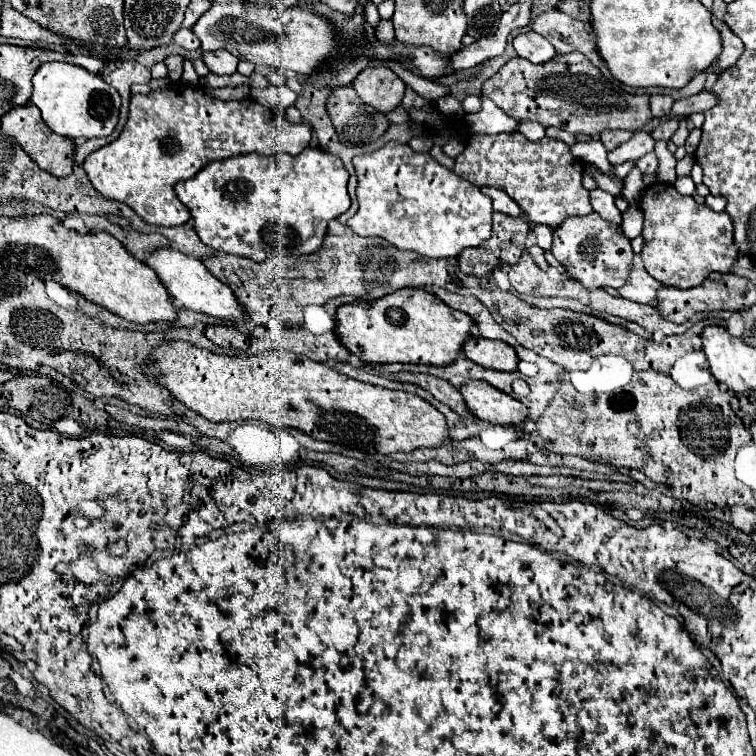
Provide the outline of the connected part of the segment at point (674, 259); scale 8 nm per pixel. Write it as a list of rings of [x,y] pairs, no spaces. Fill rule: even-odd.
[[[654,183],[646,188],[640,201],[644,215],[642,261],[646,271],[678,289],[690,289],[704,281],[710,271],[728,273],[738,249],[732,241],[732,221],[726,213],[716,213],[706,205],[698,205],[692,197],[680,195],[670,183]]]

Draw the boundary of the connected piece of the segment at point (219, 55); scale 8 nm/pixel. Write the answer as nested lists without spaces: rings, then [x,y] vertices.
[[[224,49],[204,53],[202,61],[204,61],[206,67],[208,67],[212,73],[216,73],[216,75],[232,75],[232,73],[236,73],[236,67],[238,67],[236,55],[228,53],[228,51],[224,51]]]

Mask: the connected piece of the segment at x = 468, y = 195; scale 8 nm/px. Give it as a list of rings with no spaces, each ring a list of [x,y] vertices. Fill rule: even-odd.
[[[390,141],[382,149],[356,155],[354,169],[358,177],[356,197],[360,207],[358,213],[348,219],[348,227],[360,237],[376,235],[402,251],[416,251],[424,257],[444,259],[458,257],[466,247],[478,247],[492,233],[492,201],[478,187],[440,165],[430,153],[416,153],[410,145]]]

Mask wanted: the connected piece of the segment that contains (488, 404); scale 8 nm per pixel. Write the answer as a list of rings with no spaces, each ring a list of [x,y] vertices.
[[[468,381],[460,391],[468,409],[482,421],[498,425],[522,425],[526,421],[528,407],[520,405],[518,399],[504,395],[504,391],[496,391],[490,383]]]

